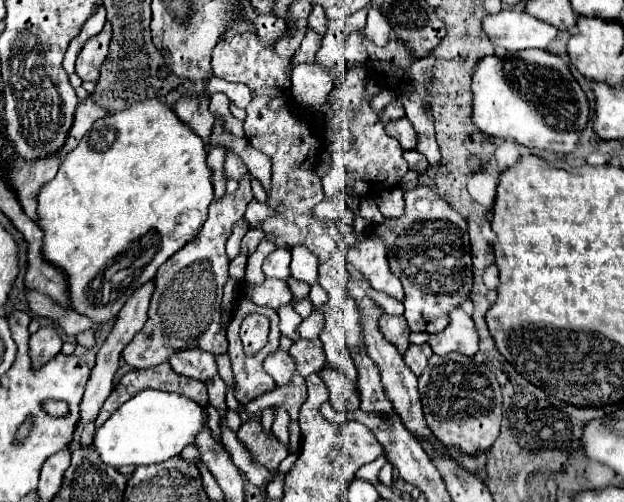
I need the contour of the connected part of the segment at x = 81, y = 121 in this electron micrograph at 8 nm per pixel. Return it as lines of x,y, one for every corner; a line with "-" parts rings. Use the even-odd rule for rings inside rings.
90,96
78,106
76,118
74,118
74,128
70,130
70,140
66,140
66,150
74,150
78,140
84,136
84,132
98,120
104,118
106,112
102,112
102,108
98,108
96,104
92,104

